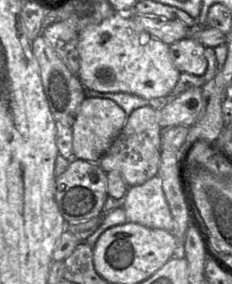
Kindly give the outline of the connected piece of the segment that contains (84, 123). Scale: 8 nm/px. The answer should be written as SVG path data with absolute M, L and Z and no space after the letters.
M85 98L72 126L74 158L98 162L120 134L126 120L127 114L113 100Z

